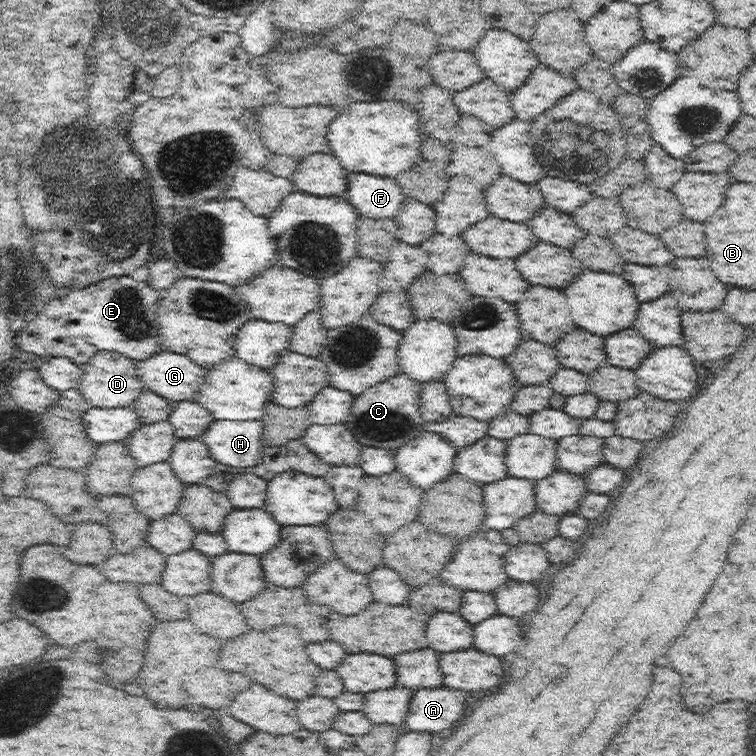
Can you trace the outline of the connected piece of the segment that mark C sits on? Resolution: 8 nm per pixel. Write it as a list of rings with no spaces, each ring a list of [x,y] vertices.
[[[404,372],[398,373],[389,380],[357,395],[344,424],[364,447],[397,451],[404,445],[412,443],[424,431],[425,424],[421,419],[420,400],[422,390],[426,386],[426,383],[417,382],[406,376]]]

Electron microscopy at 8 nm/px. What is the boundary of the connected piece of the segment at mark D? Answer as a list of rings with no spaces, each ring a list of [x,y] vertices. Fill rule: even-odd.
[[[118,351],[98,352],[84,366],[81,382],[82,394],[93,408],[132,407],[146,391],[144,382],[138,375],[138,362]]]

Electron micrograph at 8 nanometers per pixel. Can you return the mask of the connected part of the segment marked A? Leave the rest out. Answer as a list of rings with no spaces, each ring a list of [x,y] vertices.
[[[446,688],[414,690],[405,725],[416,732],[444,732],[466,712],[466,694]]]

